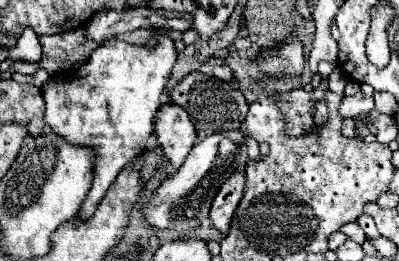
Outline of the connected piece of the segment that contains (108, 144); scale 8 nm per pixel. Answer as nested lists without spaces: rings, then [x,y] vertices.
[[[156,35],[156,47],[138,47],[112,39],[102,43],[90,59],[74,71],[52,75],[42,85],[46,101],[44,119],[50,129],[72,145],[90,147],[96,153],[94,179],[90,191],[78,211],[78,219],[86,221],[96,205],[106,195],[118,173],[146,149],[146,141],[152,135],[152,119],[162,105],[160,95],[166,87],[172,65],[176,63],[174,41],[168,35]]]

